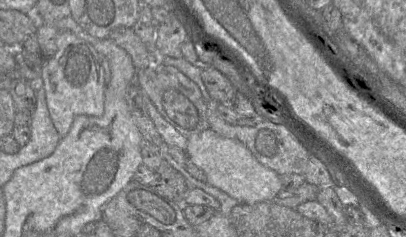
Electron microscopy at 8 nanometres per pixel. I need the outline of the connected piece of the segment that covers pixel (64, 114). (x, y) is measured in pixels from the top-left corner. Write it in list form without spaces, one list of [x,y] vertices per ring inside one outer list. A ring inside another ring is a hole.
[[[71,31],[60,32],[57,51],[41,69],[41,78],[51,120],[61,137],[65,136],[78,115],[101,117],[104,113],[105,78],[103,61],[106,59],[90,43]]]

